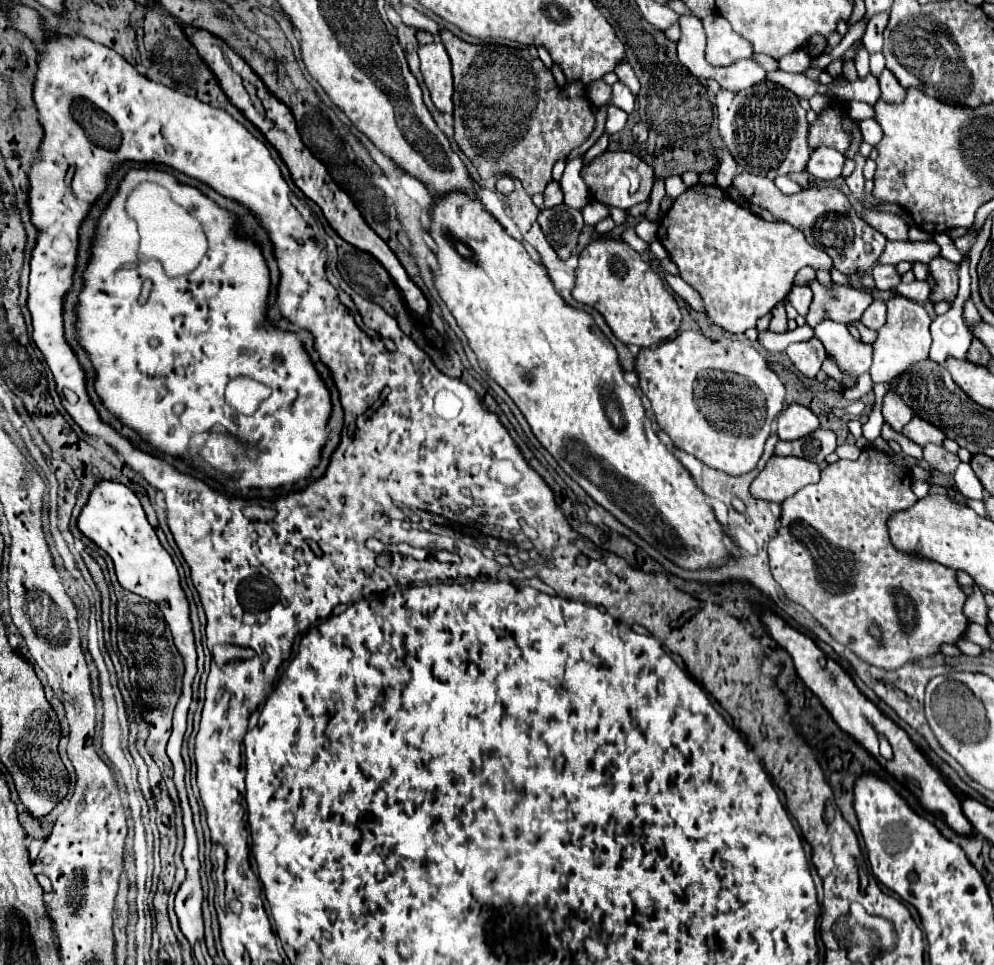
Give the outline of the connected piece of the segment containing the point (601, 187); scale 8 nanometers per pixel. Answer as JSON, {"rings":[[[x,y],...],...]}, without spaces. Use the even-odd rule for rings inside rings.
{"rings":[[[603,152],[601,156],[597,156],[589,166],[585,166],[581,170],[581,176],[585,180],[585,184],[589,186],[589,192],[591,196],[597,200],[597,202],[603,202],[603,204],[609,204],[609,206],[617,206],[617,208],[623,208],[623,210],[629,210],[631,206],[639,204],[639,202],[645,202],[651,194],[651,188],[653,188],[653,168],[649,164],[645,164],[643,160],[639,160],[637,156],[633,156],[631,152]],[[625,170],[637,170],[639,176],[641,176],[641,186],[637,192],[629,192],[629,178],[623,174]]]}

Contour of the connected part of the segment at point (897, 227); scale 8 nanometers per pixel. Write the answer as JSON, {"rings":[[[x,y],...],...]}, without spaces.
{"rings":[[[863,210],[863,220],[867,220],[873,228],[883,232],[887,236],[887,240],[907,240],[909,226],[901,218],[897,218],[893,214]]]}

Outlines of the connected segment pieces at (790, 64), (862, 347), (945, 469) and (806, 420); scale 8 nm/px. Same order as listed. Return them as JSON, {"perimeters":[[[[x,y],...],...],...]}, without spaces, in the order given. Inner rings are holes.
{"perimeters":[[[[795,50],[779,60],[779,68],[787,72],[807,72],[809,62],[811,62],[811,56],[805,54],[805,50]]],[[[823,318],[815,326],[815,336],[823,342],[827,354],[831,354],[837,360],[841,370],[853,372],[857,376],[869,370],[873,358],[873,350],[871,350],[873,346],[855,340],[849,334],[847,325],[833,322],[831,318]]],[[[937,444],[923,446],[923,460],[925,460],[931,468],[935,468],[935,470],[939,470],[939,472],[943,472],[943,474],[953,474],[955,468],[957,468],[959,462],[961,462],[957,454],[951,454],[951,452],[947,452],[943,446],[937,446]]],[[[791,404],[777,418],[777,434],[781,440],[797,440],[819,428],[819,418],[803,404]]]]}

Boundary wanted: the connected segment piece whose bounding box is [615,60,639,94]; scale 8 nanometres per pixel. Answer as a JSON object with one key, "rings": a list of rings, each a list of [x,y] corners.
{"rings":[[[623,60],[623,62],[619,62],[619,64],[617,64],[615,74],[619,76],[619,80],[621,80],[623,84],[627,84],[627,86],[631,88],[631,92],[633,92],[633,94],[637,94],[637,92],[639,92],[639,82],[637,82],[637,76],[633,74],[633,68],[629,66],[629,62],[627,62],[627,60]]]}

